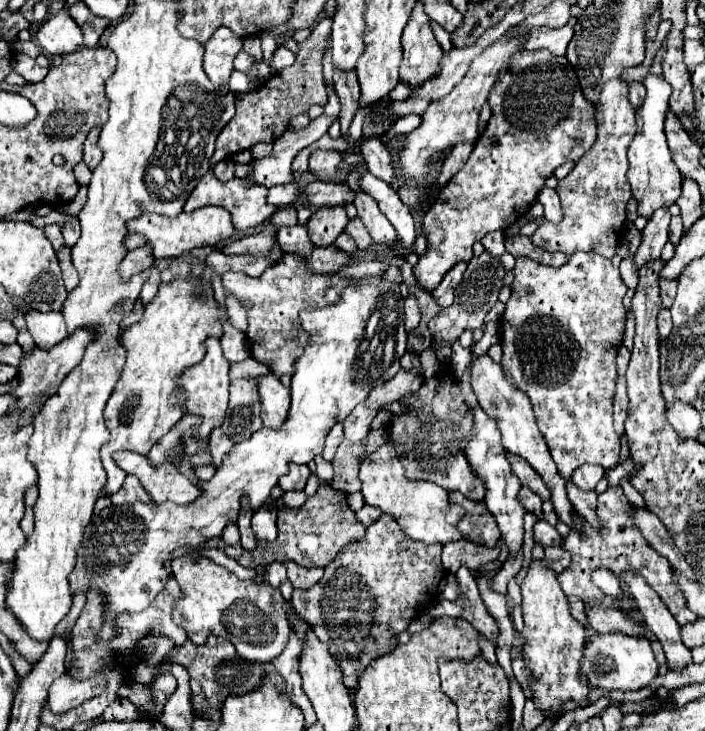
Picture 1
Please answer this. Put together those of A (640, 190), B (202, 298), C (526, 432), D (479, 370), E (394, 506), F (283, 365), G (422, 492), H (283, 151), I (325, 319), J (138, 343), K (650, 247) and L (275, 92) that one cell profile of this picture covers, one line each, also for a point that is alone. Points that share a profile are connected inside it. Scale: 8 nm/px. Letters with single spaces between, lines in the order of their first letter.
A
B J
C D
E G
F
H
I
K
L

